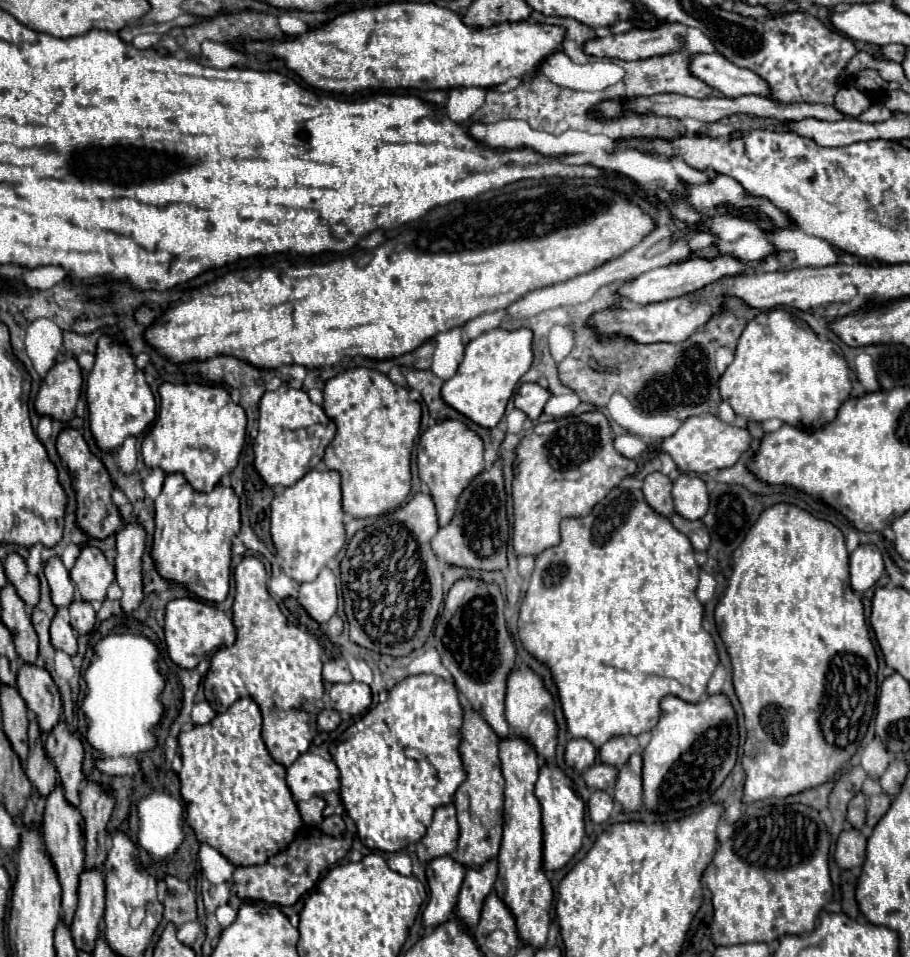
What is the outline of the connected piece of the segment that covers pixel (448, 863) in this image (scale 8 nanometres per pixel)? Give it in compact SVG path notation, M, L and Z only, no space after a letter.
M440 856L426 864L426 878L430 888L430 898L422 914L426 928L442 924L442 920L446 920L450 912L454 912L464 872L466 868L452 856Z

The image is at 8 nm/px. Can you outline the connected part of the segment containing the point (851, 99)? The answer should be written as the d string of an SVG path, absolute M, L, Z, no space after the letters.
M842 86L834 96L834 108L844 116L858 118L870 106L872 106L872 100L856 86Z

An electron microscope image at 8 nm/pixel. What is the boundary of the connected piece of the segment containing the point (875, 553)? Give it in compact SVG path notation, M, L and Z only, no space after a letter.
M860 544L850 554L850 582L854 592L864 592L874 586L882 572L884 562L876 544Z

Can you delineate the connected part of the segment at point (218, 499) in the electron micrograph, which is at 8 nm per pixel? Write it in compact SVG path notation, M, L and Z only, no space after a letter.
M176 472L168 474L156 498L156 532L152 558L166 580L174 580L208 602L222 602L230 588L232 538L240 530L240 500L232 486L216 484L212 492L196 492Z

